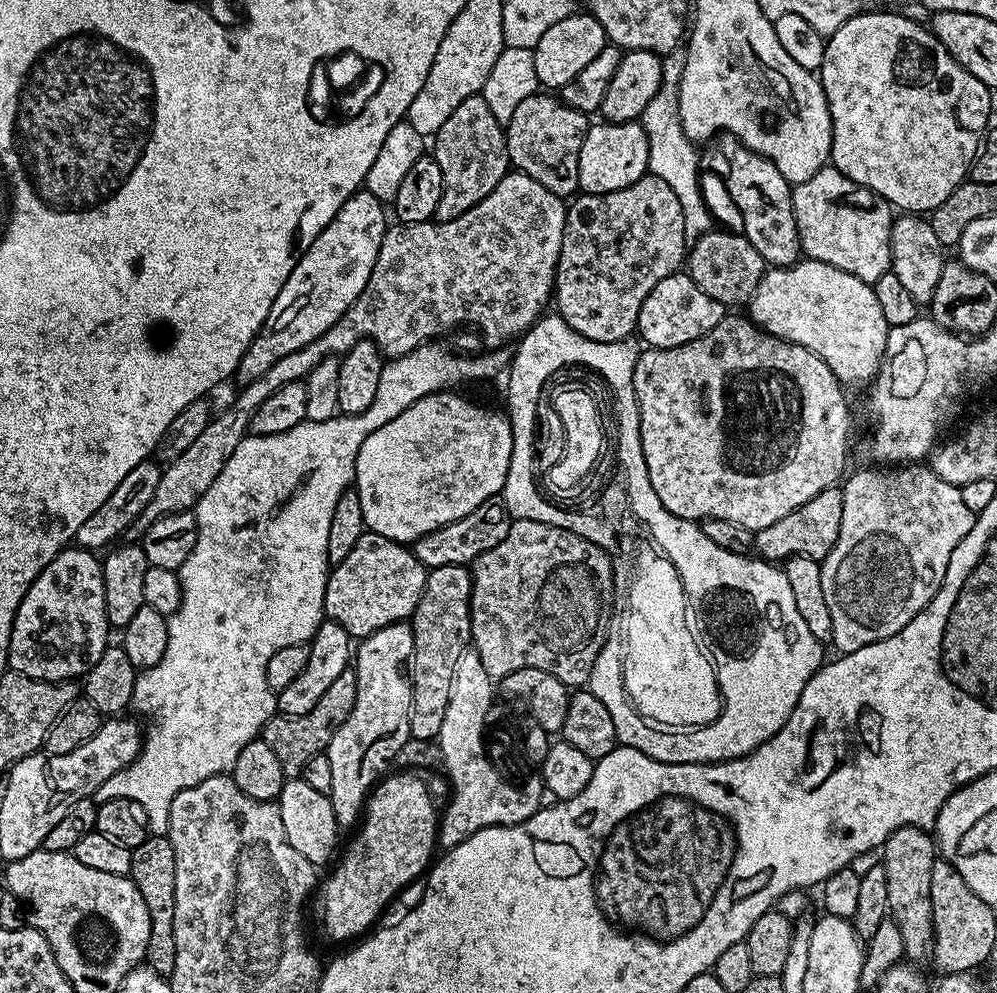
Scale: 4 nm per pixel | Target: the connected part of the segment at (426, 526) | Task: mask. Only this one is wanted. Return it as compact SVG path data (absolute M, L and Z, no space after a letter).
M452 390L447 394L433 394L425 396L423 400L415 400L405 412L398 414L398 418L390 418L390 422L386 422L386 426L378 426L378 430L370 432L366 442L362 442L362 450L358 450L356 459L354 491L362 502L362 518L367 531L382 534L382 538L390 538L399 544L411 545L418 538L422 538L450 522L458 522L458 518L466 518L466 514L478 510L478 506L482 506L482 502L499 497L503 493L512 457L512 424L503 411L495 412L492 408L483 408L482 405L475 404L474 401L467 400L466 397L459 396L456 392L459 391Z

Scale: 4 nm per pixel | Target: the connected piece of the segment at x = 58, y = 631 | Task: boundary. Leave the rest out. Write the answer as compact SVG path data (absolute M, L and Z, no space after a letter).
M79 546L65 548L46 565L42 574L38 574L38 578L28 587L28 593L22 598L12 623L12 633L8 639L8 668L11 671L26 678L59 684L62 680L82 678L90 670L90 666L94 666L94 662L102 658L102 654L110 646L103 569L101 557L95 551Z

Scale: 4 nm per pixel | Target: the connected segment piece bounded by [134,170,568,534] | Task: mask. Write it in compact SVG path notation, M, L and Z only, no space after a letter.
M510 170L502 178L502 182L498 182L498 186L494 186L494 190L490 190L490 194L486 198L482 198L482 202L478 202L478 206L474 206L470 210L466 210L466 214L462 214L456 220L442 220L433 222L427 220L421 224L401 224L393 223L388 231L384 233L382 238L382 246L378 250L378 262L374 262L374 270L370 274L370 282L366 282L366 290L362 290L362 294L352 303L350 310L346 310L346 314L342 318L338 318L338 322L334 322L334 326L330 326L330 330L326 330L324 336L320 336L314 342L310 342L306 346L302 346L302 350L294 350L294 354L286 354L286 358L278 358L278 362L274 362L274 366L270 366L270 370L266 370L266 374L262 374L262 378L258 378L254 382L243 385L239 389L240 393L236 396L232 408L225 410L221 416L213 415L209 419L208 425L202 434L198 435L186 452L182 453L176 460L171 461L161 471L160 481L158 482L158 490L154 490L154 498L150 498L150 502L146 506L146 510L142 510L142 514L134 525L137 533L143 534L147 531L152 523L158 522L166 515L174 515L175 512L186 512L195 509L196 504L202 498L202 494L206 494L206 490L210 490L210 486L214 486L214 478L218 478L218 474L222 474L222 466L226 466L226 462L230 462L230 454L234 454L234 450L238 450L238 446L245 438L249 431L252 415L254 410L258 410L258 406L262 406L262 402L270 394L274 394L282 386L286 386L295 380L304 380L310 374L310 370L314 370L314 366L318 366L318 362L322 362L327 356L339 357L341 354L348 352L354 347L359 340L373 340L381 350L385 357L395 358L397 356L405 356L410 354L410 350L414 350L420 344L427 344L435 341L437 338L444 338L447 332L456 332L456 340L461 344L459 347L465 353L476 354L481 350L500 350L505 347L507 340L515 341L524 335L541 316L545 315L547 306L554 296L556 287L556 266L560 262L560 251L562 250L562 234L566 226L566 218L568 210L565 201L558 194L554 194L550 190L546 190L546 186L542 186L542 182L534 182L534 178L530 178L525 172Z

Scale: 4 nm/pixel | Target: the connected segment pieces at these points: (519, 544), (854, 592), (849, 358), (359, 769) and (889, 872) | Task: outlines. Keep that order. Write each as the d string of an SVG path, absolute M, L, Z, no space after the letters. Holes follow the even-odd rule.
M533 519L513 520L510 526L510 534L502 542L498 542L498 546L494 546L494 550L486 550L479 558L472 561L470 571L472 573L472 639L471 647L476 649L476 653L482 658L482 666L486 666L486 674L490 674L493 678L503 678L514 674L514 670L542 670L546 674L554 674L554 678L558 678L563 684L569 686L584 686L592 679L592 671L594 666L601 659L602 646L608 643L608 621L613 619L614 608L614 589L611 582L611 576L605 572L613 559L606 550L602 550L596 544L584 540L578 533L565 531L562 528L551 527L549 524L534 522ZM578 572L597 572L600 574L600 580L572 580L570 574Z
M916 462L907 466L872 467L876 468L866 468L862 472L854 473L852 477L849 475L843 481L842 530L838 530L838 542L834 542L830 554L824 557L820 566L822 594L826 598L826 607L830 610L830 622L834 622L832 644L834 648L837 648L835 651L840 654L862 650L862 646L870 646L874 642L890 638L894 634L898 634L898 630L902 630L902 626L909 624L932 601L934 594L942 586L942 578L946 574L950 554L954 554L958 542L962 542L962 538L966 538L966 534L970 534L977 518L977 513L972 512L970 506L966 506L966 502L962 502L959 487L950 482L942 482L942 478L938 478L938 474L934 474L931 467L921 466Z
M801 258L790 268L769 267L747 305L746 312L752 323L765 332L798 346L806 346L814 354L818 354L818 358L822 358L822 362L826 362L826 366L834 370L834 374L845 386L871 385L884 360L889 327L886 318L882 318L882 306L878 306L875 287L862 282L862 278L854 278L854 274L846 274L846 270L838 270L821 260Z
M408 622L382 626L374 634L363 637L354 652L354 667L358 678L358 698L354 700L354 710L350 710L350 718L338 726L338 734L330 738L330 746L326 755L330 758L331 785L327 792L334 806L334 818L341 829L355 829L361 823L366 801L378 781L389 771L392 759L410 744L412 731L412 682L406 665L411 661L414 650L414 634Z
M906 826L894 830L882 849L886 870L886 894L891 919L902 930L902 946L909 961L928 960L932 955L932 907L930 906L930 877L938 859L936 841L925 829Z

